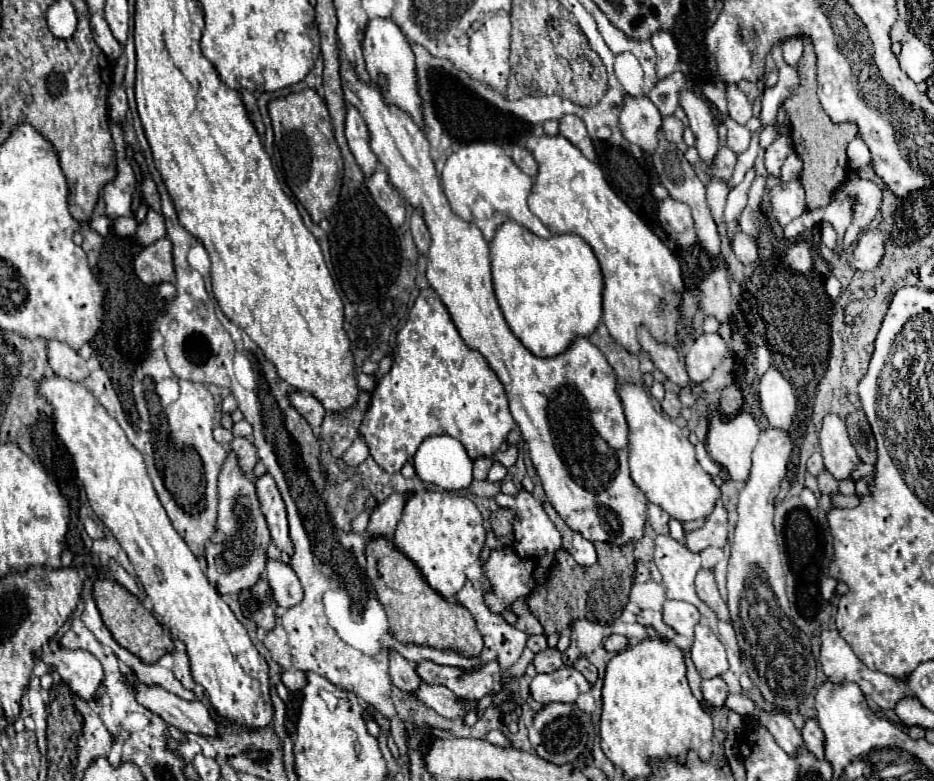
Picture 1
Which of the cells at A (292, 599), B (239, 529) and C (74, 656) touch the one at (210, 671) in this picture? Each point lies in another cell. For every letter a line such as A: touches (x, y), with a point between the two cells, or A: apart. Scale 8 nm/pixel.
A: apart
B: touches (209, 580)
C: apart

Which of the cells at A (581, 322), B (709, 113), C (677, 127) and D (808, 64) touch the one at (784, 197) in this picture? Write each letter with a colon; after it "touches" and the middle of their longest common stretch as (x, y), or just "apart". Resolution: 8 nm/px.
A: apart
B: apart
C: apart
D: touches (804, 193)

